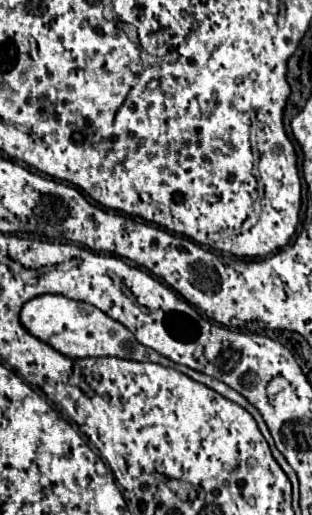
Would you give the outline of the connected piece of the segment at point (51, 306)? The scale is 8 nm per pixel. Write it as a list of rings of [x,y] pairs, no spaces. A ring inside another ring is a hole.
[[[42,294],[42,296],[36,296],[32,300],[28,300],[22,310],[20,310],[20,322],[22,326],[32,334],[36,336],[38,340],[42,340],[44,344],[52,346],[56,352],[68,356],[68,358],[96,358],[96,356],[116,356],[116,358],[126,358],[126,360],[138,360],[138,362],[156,362],[160,366],[170,366],[174,370],[180,370],[182,374],[190,376],[192,380],[200,382],[200,384],[206,384],[208,388],[220,392],[222,396],[226,396],[228,400],[240,404],[242,408],[246,408],[248,412],[252,412],[258,420],[260,420],[260,414],[258,410],[242,396],[238,394],[236,390],[232,390],[230,386],[226,386],[224,382],[212,378],[212,376],[206,376],[202,372],[196,372],[188,366],[180,366],[164,356],[160,356],[158,352],[154,352],[152,348],[146,348],[142,346],[134,334],[122,326],[120,322],[112,320],[108,314],[104,314],[102,310],[98,310],[96,306],[88,304],[88,302],[80,302],[80,300],[72,300],[72,298],[66,298],[62,294]]]

